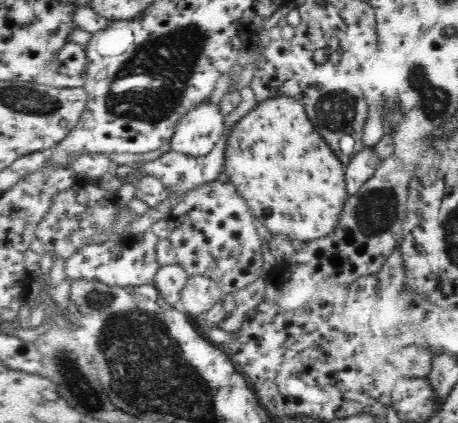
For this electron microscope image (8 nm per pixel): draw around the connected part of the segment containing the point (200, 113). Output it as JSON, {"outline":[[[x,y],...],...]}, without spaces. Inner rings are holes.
{"outline":[[[214,102],[197,105],[179,119],[175,133],[173,133],[173,137],[170,137],[166,148],[185,155],[189,154],[194,157],[202,157],[204,160],[215,161],[226,137],[223,135],[223,127],[225,127],[223,115]]]}

